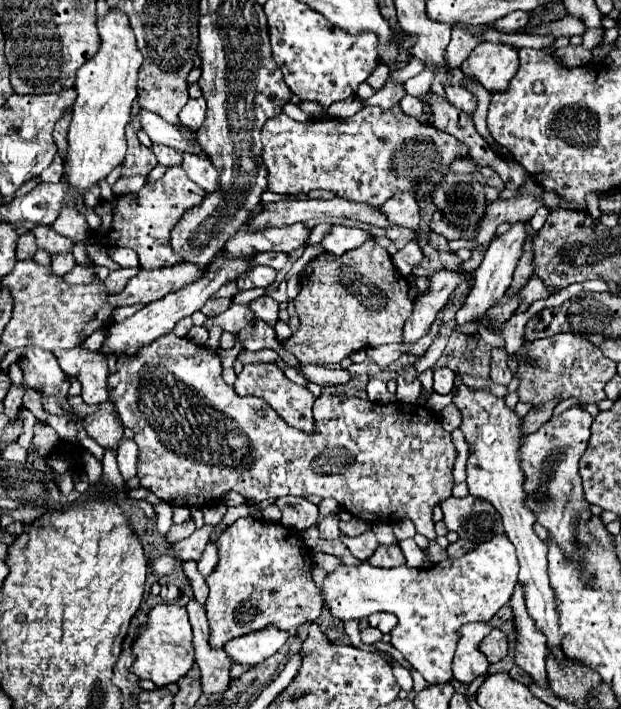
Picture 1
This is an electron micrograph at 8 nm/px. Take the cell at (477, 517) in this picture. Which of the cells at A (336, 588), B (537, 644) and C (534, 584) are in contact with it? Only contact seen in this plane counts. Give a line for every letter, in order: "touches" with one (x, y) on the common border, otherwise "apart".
A: touches (491, 538)
B: apart
C: touches (493, 507)

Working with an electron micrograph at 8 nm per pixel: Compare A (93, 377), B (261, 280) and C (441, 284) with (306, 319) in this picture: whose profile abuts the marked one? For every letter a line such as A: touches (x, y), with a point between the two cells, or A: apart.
A: apart
B: apart
C: touches (405, 321)

